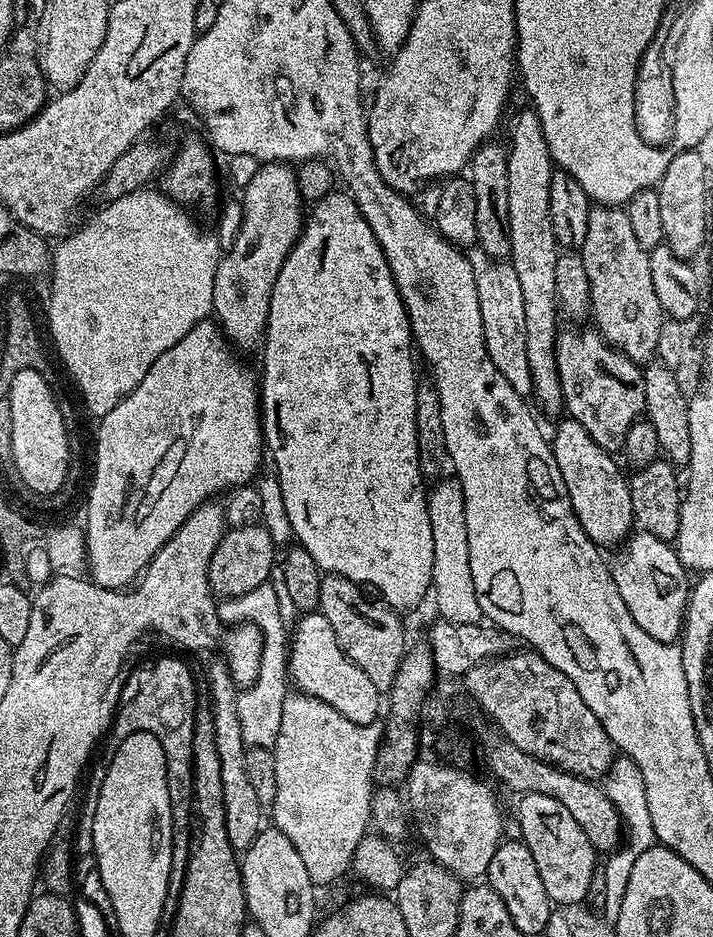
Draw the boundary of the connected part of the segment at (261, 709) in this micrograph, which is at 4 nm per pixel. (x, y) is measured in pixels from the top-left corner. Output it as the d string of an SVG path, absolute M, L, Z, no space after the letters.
M271 582L258 586L258 590L250 590L250 594L235 597L234 604L235 619L252 624L262 636L262 666L258 666L258 678L249 688L240 692L236 703L238 722L242 722L242 738L248 748L273 749L282 726L282 702L286 702L290 691L290 636L282 622L282 614L278 614L278 594Z

